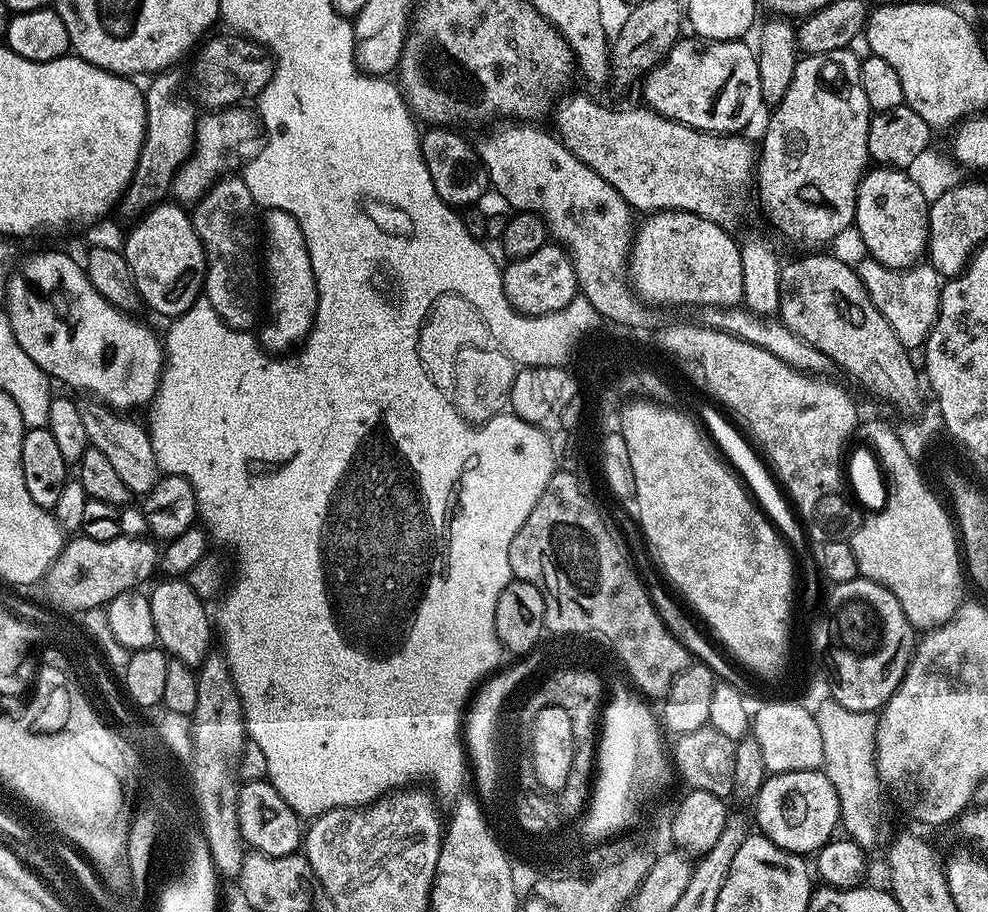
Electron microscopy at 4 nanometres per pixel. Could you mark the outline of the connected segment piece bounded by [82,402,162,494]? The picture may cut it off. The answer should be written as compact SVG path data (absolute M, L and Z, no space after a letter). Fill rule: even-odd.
M99 402L88 403L92 404L85 403L82 407L82 423L86 426L89 445L106 454L106 459L113 464L115 472L122 477L122 482L126 482L129 493L149 494L154 491L162 473L147 427L143 423L135 424L132 420L126 420L122 417L125 415L117 414Z

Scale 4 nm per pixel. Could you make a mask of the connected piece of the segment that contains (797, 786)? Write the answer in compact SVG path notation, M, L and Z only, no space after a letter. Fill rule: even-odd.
M822 770L774 772L754 797L754 824L770 842L797 854L815 854L833 839L840 823L838 794ZM760 827L760 828L758 828ZM809 852L809 853L808 853Z

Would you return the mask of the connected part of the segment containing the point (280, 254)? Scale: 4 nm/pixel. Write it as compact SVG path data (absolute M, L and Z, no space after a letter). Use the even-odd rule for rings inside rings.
M271 210L263 217L262 264L272 285L269 283L266 288L266 315L258 328L258 340L269 353L280 354L303 341L318 310L318 286L302 226L282 210Z

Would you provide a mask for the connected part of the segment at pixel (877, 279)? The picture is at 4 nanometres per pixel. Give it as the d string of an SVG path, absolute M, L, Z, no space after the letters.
M864 258L861 264L857 263L855 270L860 275L861 282L866 286L874 306L882 314L882 318L886 318L886 322L890 322L890 330L894 330L894 334L898 334L898 342L902 342L902 346L909 350L923 349L930 330L940 313L942 277L938 274L938 270L934 270L932 265L927 262L917 262L911 268L891 268L871 258Z

